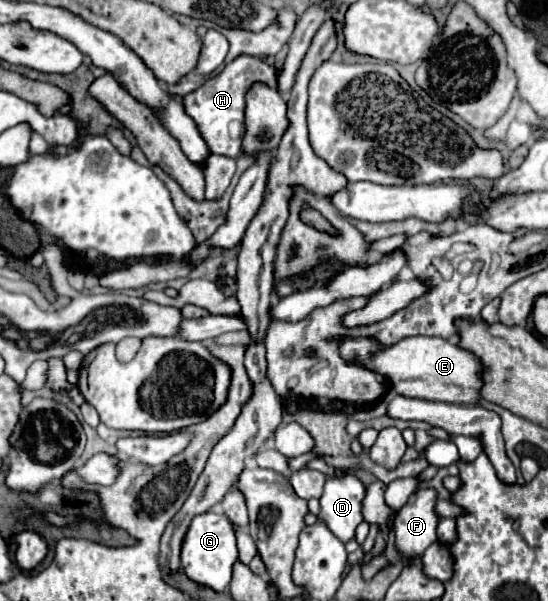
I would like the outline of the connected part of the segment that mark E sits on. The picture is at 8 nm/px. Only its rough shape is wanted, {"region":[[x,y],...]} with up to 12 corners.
{"region":[[443,338],[341,342],[401,396],[477,406],[477,356]]}

